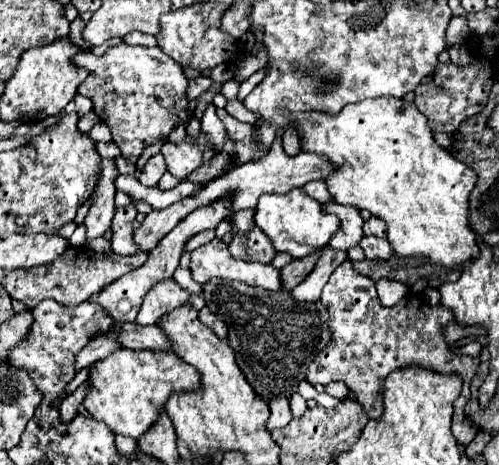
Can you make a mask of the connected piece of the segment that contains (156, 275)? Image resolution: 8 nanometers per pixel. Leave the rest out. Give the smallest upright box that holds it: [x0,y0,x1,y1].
[89,202,231,322]

